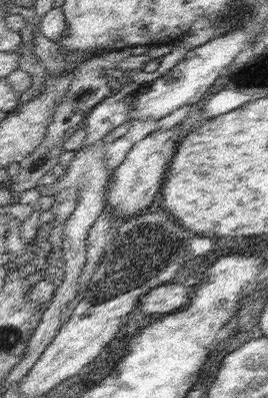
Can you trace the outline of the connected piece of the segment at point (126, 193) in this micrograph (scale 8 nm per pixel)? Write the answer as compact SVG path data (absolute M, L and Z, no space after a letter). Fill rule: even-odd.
M180 128L155 131L132 145L122 164L110 174L110 183L107 191L107 202L113 211L115 218L134 216L140 214L140 210L148 208L152 200L156 198L156 192L164 184L164 176L168 170L168 164L176 152L176 138Z

